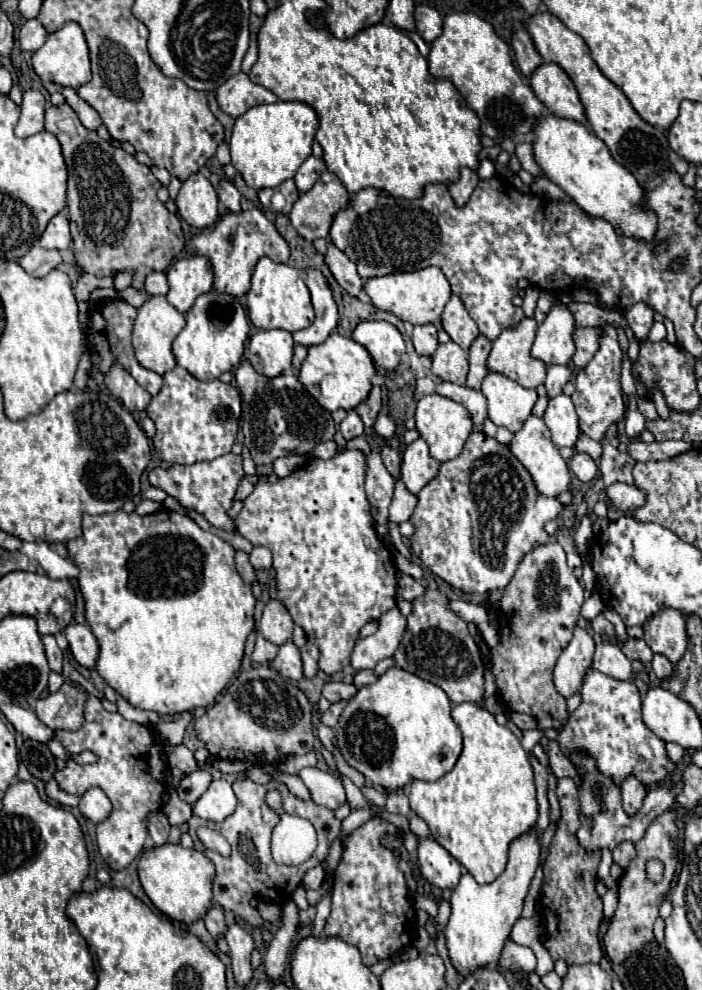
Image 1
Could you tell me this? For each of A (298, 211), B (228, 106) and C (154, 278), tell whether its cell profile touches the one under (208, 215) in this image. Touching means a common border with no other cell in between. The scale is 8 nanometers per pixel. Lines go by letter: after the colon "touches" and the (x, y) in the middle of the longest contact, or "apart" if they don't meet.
A: apart
B: apart
C: apart

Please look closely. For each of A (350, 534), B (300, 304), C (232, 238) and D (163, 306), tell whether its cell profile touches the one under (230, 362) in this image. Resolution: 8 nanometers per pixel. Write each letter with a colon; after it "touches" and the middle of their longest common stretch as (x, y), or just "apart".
A: apart
B: touches (247, 317)
C: touches (225, 293)
D: touches (175, 337)

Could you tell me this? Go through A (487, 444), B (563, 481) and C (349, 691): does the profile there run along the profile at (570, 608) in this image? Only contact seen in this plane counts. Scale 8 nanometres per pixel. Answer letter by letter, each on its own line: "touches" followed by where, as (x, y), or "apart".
A: touches (522, 558)
B: apart
C: apart

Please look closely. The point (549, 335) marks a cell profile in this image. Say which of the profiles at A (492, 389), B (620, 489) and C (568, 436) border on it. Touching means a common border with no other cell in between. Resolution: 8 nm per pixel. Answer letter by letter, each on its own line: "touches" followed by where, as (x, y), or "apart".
A: apart
B: apart
C: apart

